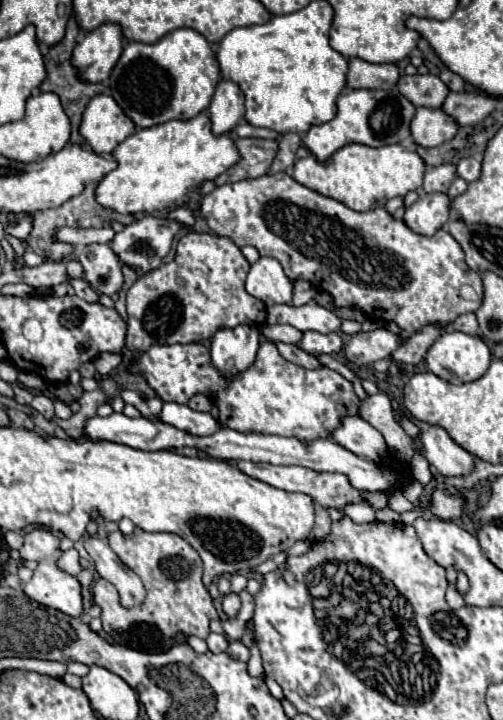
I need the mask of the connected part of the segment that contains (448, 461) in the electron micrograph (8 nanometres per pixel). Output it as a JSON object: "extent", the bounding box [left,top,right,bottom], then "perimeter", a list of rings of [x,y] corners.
{"extent":[420,425,476,477],"perimeter":[[[428,425],[422,429],[420,437],[424,443],[424,457],[442,475],[464,477],[474,469],[476,457],[472,453],[464,451],[458,443],[454,443],[442,427]]]}

